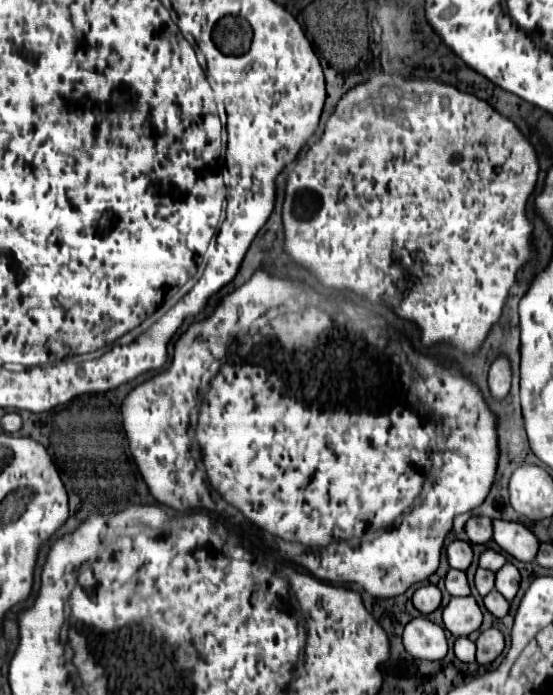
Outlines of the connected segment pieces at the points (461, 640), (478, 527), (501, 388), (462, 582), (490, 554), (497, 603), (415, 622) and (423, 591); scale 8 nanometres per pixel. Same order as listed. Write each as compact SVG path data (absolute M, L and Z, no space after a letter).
M458 637L454 643L454 653L460 661L464 663L474 663L474 653L476 653L476 645L468 639L468 637Z
M470 517L466 523L466 535L472 543L486 543L492 539L492 521L488 517Z
M498 357L488 373L488 387L494 401L502 401L510 391L510 363L506 357Z
M450 569L446 579L444 579L444 585L448 589L448 593L452 597L464 597L464 595L470 595L470 587L468 587L468 581L466 581L466 573L464 571L458 571L458 569Z
M486 549L486 551L480 555L480 561L478 561L478 565L484 567L484 569L488 569L488 571L498 571L504 563L506 563L504 555L500 555L500 553L492 551L492 549Z
M492 589L486 597L484 597L484 607L494 615L494 617L504 617L508 613L508 601L496 591Z
M416 617L404 627L402 639L406 651L416 659L438 661L444 659L448 653L444 629L424 617Z
M424 585L424 587L416 589L416 591L414 591L414 597L412 597L414 607L416 607L420 613L424 613L424 615L428 615L428 613L432 613L434 609L438 609L440 601L442 601L442 593L440 593L440 589L434 587L434 585Z

